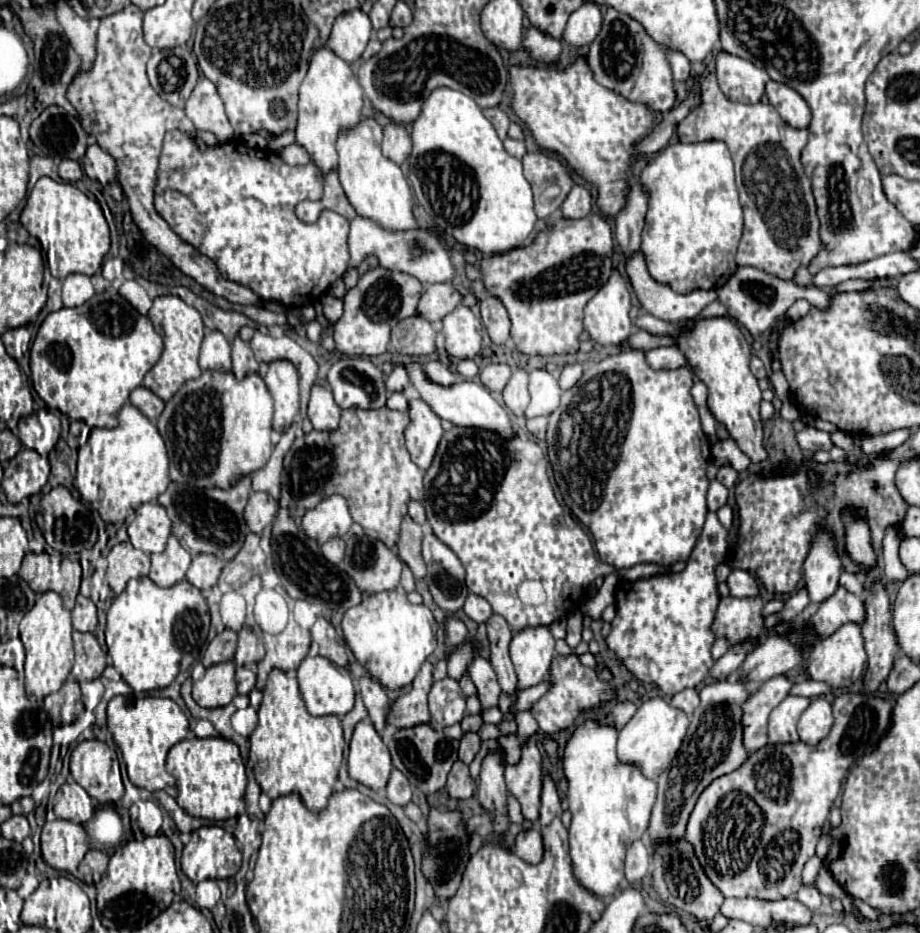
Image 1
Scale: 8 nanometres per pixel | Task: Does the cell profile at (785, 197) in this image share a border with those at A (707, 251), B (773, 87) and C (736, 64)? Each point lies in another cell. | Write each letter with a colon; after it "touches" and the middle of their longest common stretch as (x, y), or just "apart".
A: touches (735, 184)
B: touches (783, 118)
C: touches (727, 96)

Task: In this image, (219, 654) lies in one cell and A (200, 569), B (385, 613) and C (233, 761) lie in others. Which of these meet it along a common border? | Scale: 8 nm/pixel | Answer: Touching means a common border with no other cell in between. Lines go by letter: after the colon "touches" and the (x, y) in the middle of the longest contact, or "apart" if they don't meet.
A: apart
B: apart
C: apart

